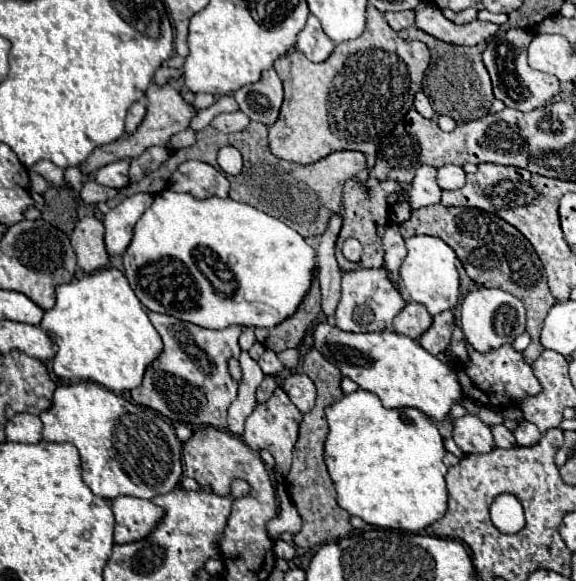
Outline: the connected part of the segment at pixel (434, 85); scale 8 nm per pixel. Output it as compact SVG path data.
M408 27L408 29L400 31L398 35L402 39L418 39L428 45L428 49L432 53L432 61L430 61L430 67L424 75L422 91L428 95L428 99L432 99L432 107L438 115L448 115L456 123L474 121L474 119L488 115L494 95L492 95L490 75L488 75L484 61L482 61L482 53L487 47L485 42L474 45L474 47L450 45L450 43L444 43L444 41L420 31L418 27Z

